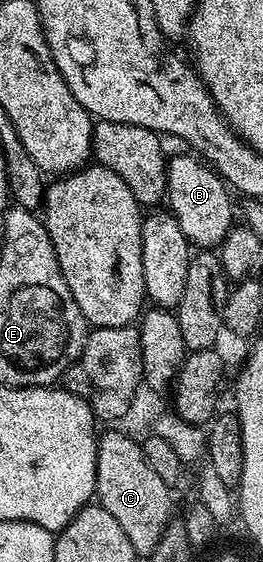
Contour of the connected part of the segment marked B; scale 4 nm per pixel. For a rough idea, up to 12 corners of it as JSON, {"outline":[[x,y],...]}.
{"outline":[[197,155],[169,157],[166,200],[191,245],[235,223],[226,181]]}

